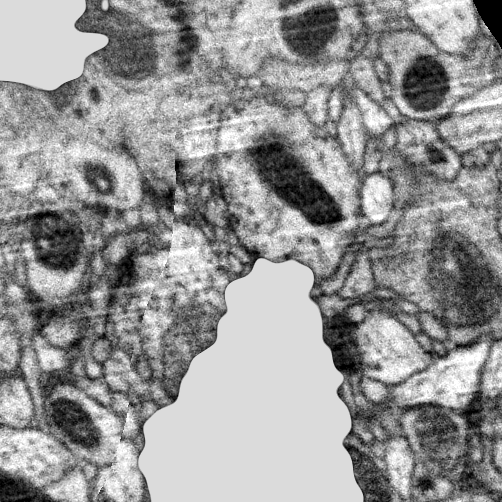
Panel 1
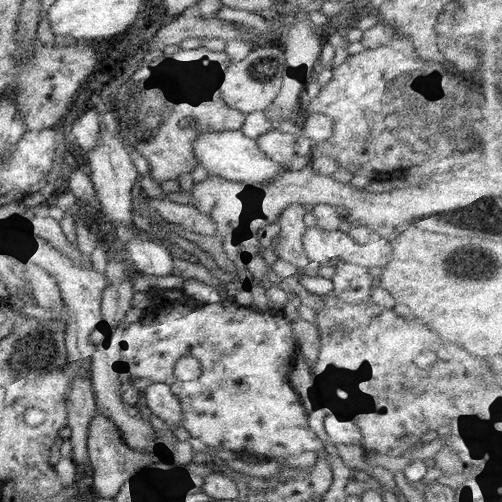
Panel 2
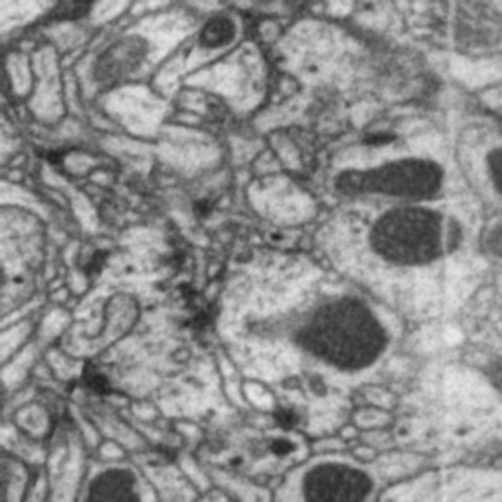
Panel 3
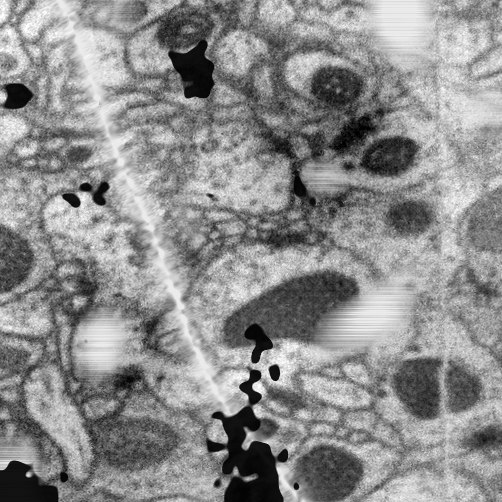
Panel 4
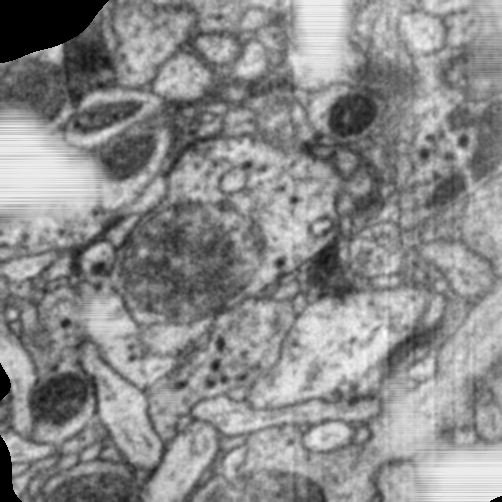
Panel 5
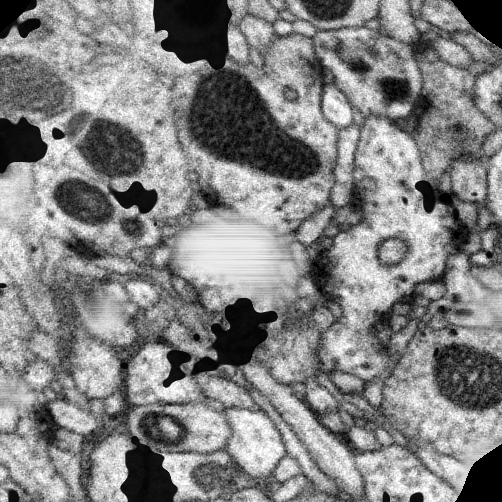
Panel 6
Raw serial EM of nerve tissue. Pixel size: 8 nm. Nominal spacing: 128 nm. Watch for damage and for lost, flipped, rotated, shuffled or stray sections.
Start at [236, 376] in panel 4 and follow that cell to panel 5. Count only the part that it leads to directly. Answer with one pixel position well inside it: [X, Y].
[328, 437]

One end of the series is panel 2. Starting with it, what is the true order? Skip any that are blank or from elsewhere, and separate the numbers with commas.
2, 3, 6, 4, 1, 5

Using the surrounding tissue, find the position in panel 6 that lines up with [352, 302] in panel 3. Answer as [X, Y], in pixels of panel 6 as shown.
[198, 128]

